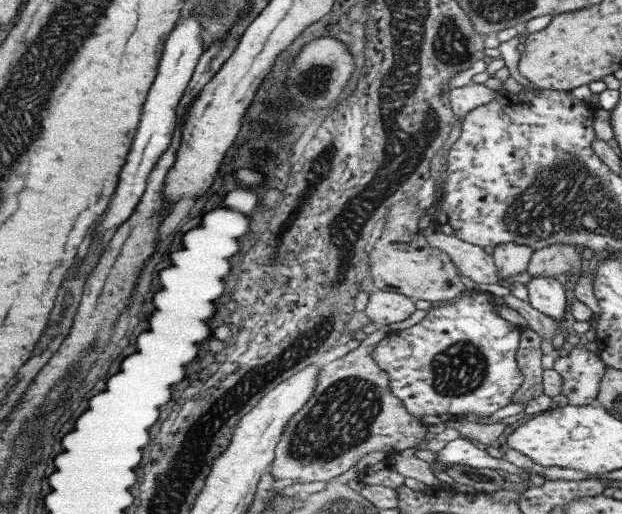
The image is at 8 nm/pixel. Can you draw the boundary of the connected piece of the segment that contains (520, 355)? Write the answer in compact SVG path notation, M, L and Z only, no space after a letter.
M523 328L519 335L519 344L514 355L517 370L523 376L523 383L512 395L513 403L527 403L542 393L541 341L537 333Z

